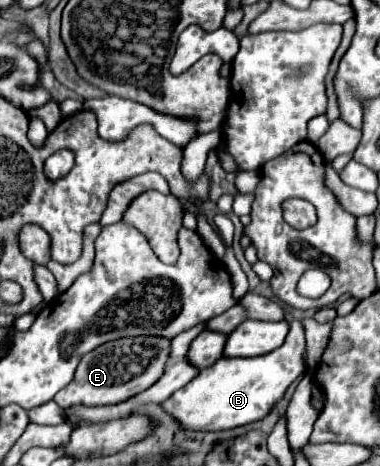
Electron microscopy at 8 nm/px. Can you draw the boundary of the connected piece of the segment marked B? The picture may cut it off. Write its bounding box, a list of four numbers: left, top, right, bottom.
[163,321,305,431]

